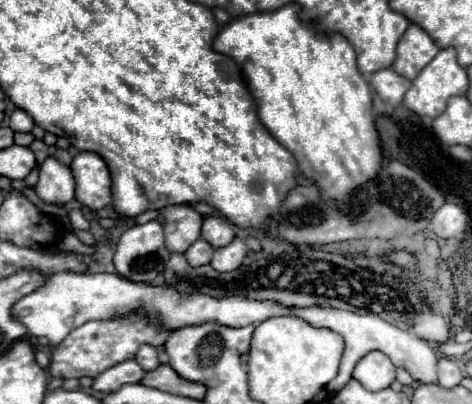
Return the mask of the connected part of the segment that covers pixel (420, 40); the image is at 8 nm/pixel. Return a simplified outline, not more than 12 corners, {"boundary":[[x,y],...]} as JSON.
{"boundary":[[411,23],[397,45],[393,69],[413,81],[439,53]]}

